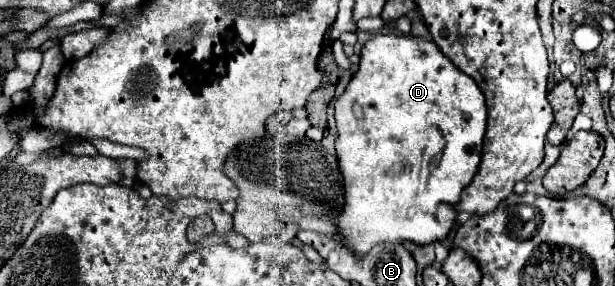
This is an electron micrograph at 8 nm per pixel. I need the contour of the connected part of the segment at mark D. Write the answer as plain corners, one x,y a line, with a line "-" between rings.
376,34
362,46
358,72
346,86
344,94
338,96
338,100
336,100
336,126
338,126
336,154
338,154
340,172
344,172
344,188
346,188
344,212
336,220
332,220
332,224
336,226
336,234
350,248
354,248
358,256
364,256
372,246
376,246
380,242
386,242
386,244
404,244
404,242
430,244
430,242
438,242
438,240
446,238
458,218
454,204
460,200
460,192
468,186
468,182
472,180
472,176
476,174
476,168
480,164
482,140
484,140
484,132
486,132
486,104
484,104
484,96
482,96
480,88
476,88
476,82
470,76
466,76
464,72
460,72
460,68
456,68
452,64
452,60
448,60
432,40
426,40
420,36
402,36
402,34

